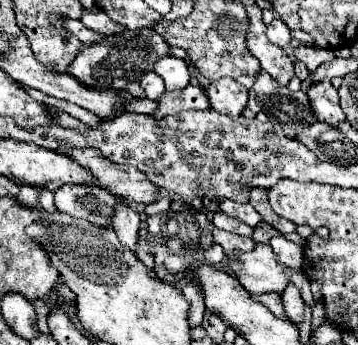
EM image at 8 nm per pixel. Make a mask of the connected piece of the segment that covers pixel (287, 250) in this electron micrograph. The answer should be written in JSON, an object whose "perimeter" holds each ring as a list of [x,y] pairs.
{"perimeter":[[[277,234],[271,238],[269,246],[277,252],[281,264],[291,266],[291,268],[303,264],[303,248],[305,248],[303,244],[295,244],[295,242],[287,240],[283,234]]]}

